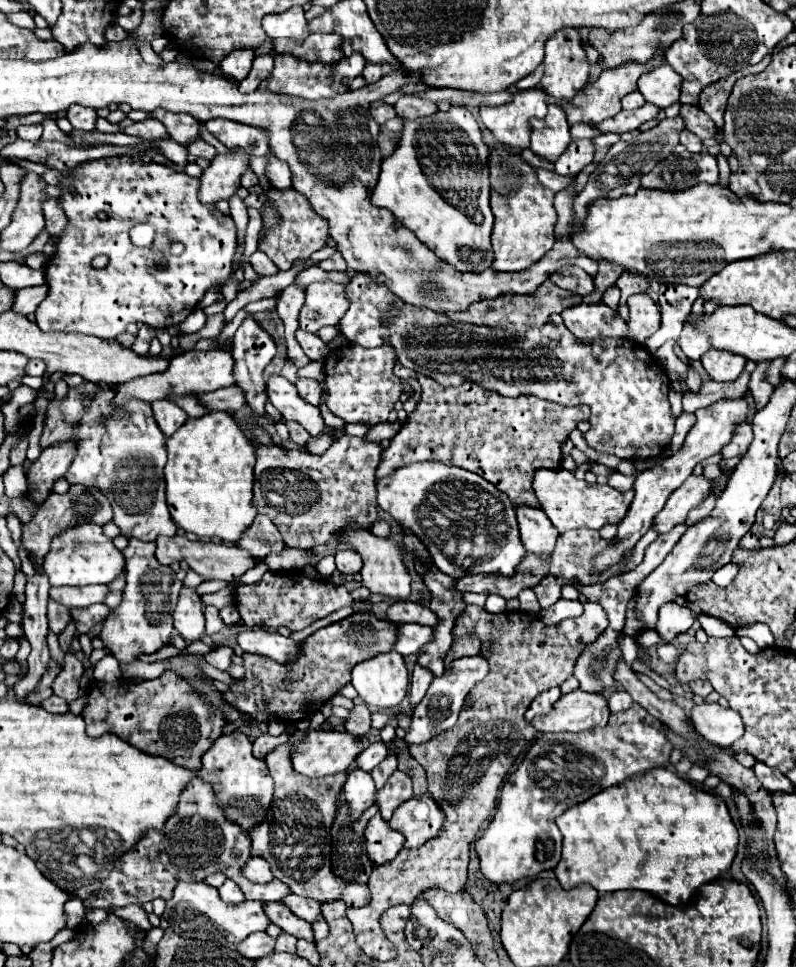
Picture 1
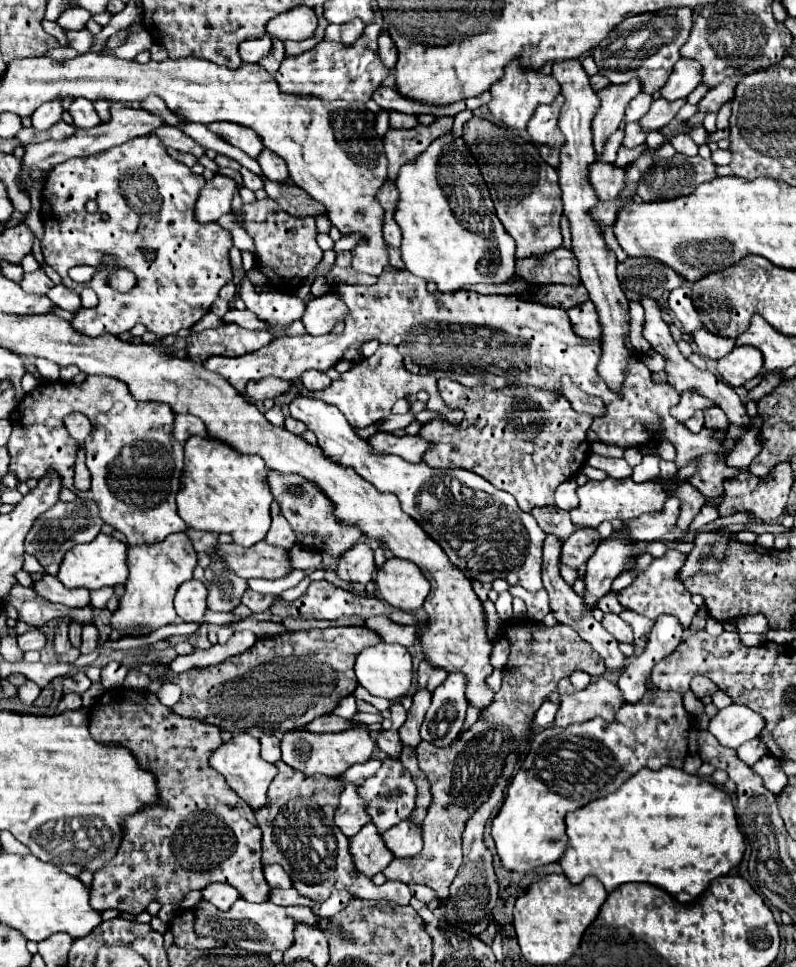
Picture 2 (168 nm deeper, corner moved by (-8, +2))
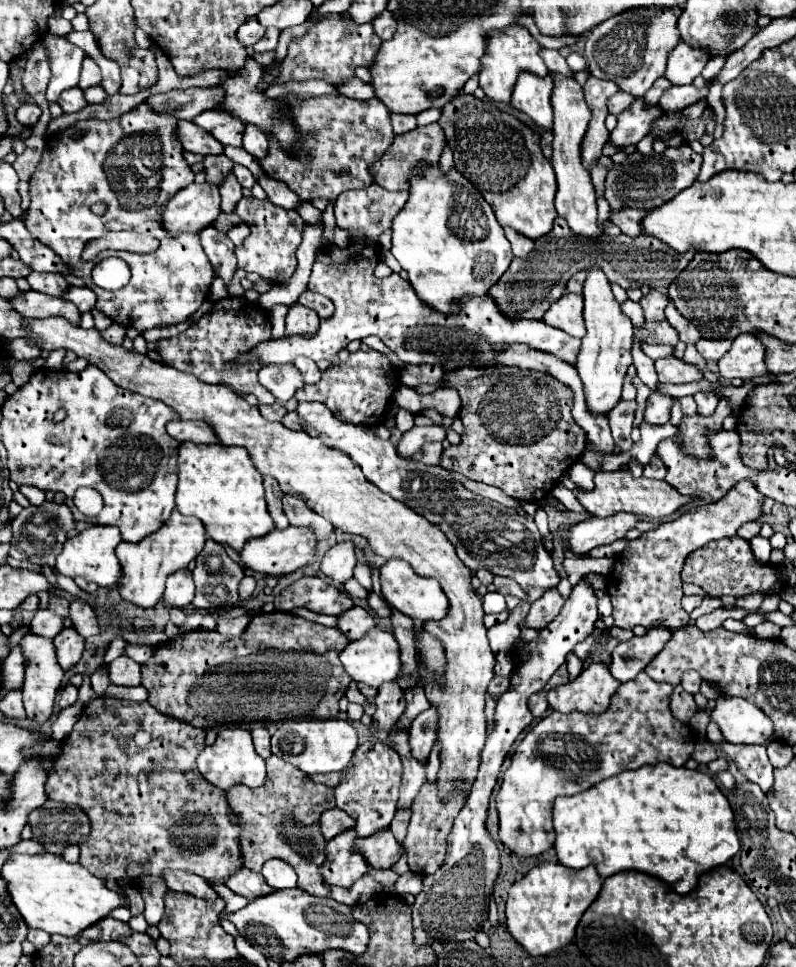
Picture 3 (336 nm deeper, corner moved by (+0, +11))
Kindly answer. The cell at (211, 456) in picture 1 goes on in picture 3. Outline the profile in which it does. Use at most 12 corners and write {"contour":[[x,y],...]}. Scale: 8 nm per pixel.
{"contour":[[182,443],[176,509],[220,545],[276,529],[240,447]]}

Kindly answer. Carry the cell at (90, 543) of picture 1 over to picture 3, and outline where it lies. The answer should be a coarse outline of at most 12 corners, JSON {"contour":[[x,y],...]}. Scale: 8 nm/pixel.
{"contour":[[92,525],[64,543],[56,569],[116,587],[118,527]]}

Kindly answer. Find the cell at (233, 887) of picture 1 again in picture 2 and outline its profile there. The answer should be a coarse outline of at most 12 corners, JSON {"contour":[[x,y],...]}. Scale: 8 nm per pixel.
{"contour":[[216,882],[202,890],[202,898],[226,910],[240,898],[230,884]]}

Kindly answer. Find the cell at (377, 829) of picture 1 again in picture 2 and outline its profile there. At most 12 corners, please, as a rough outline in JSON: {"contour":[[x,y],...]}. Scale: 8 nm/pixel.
{"contour":[[368,822],[350,838],[356,872],[368,878],[394,860],[378,828]]}

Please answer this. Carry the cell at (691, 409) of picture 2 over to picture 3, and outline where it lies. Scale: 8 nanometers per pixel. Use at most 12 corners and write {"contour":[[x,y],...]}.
{"contour":[[650,393],[644,423],[664,425],[674,397]]}

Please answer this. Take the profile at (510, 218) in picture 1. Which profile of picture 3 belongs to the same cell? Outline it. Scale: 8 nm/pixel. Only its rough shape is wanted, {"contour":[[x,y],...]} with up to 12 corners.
{"contour":[[464,91],[442,107],[456,169],[502,227],[550,231],[540,133]]}

